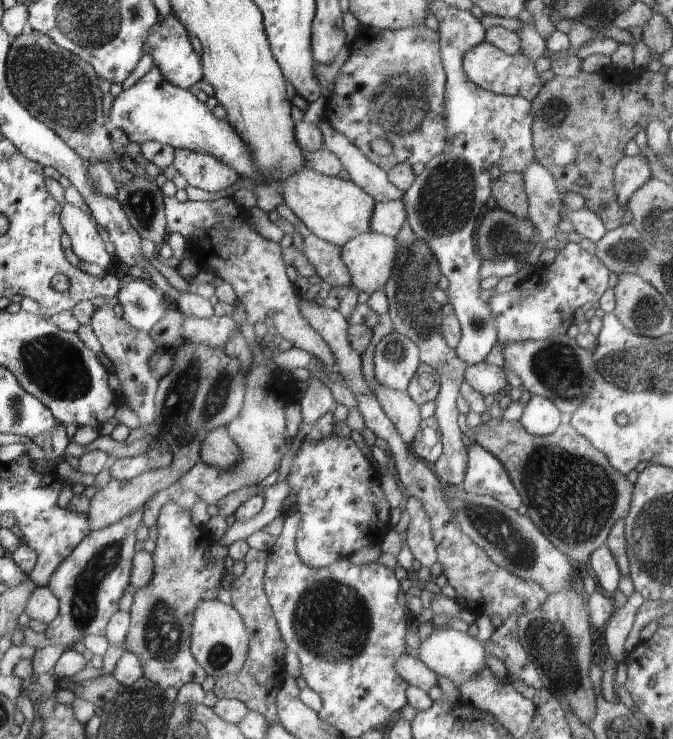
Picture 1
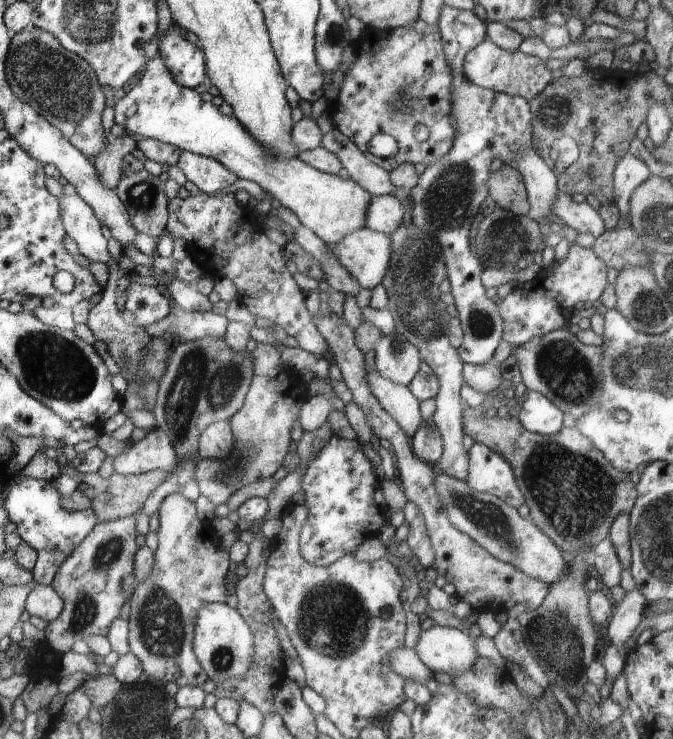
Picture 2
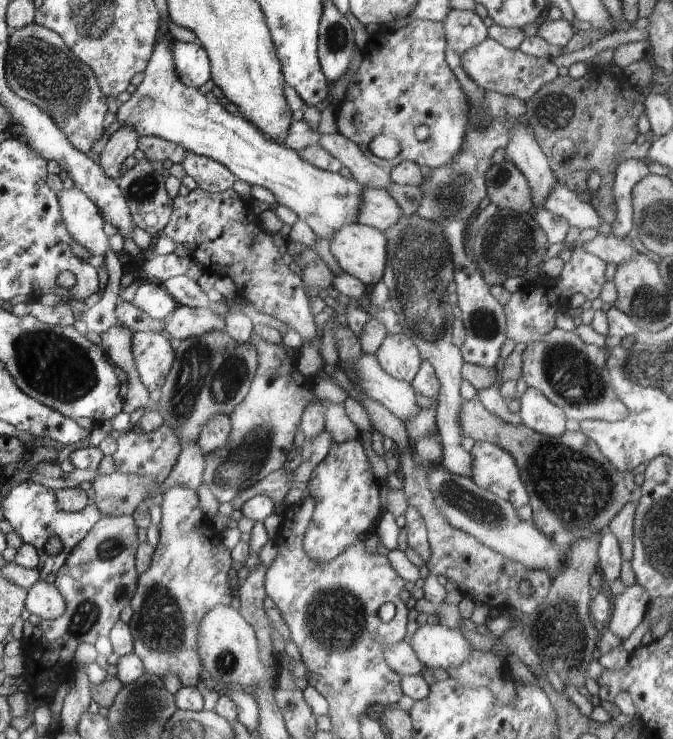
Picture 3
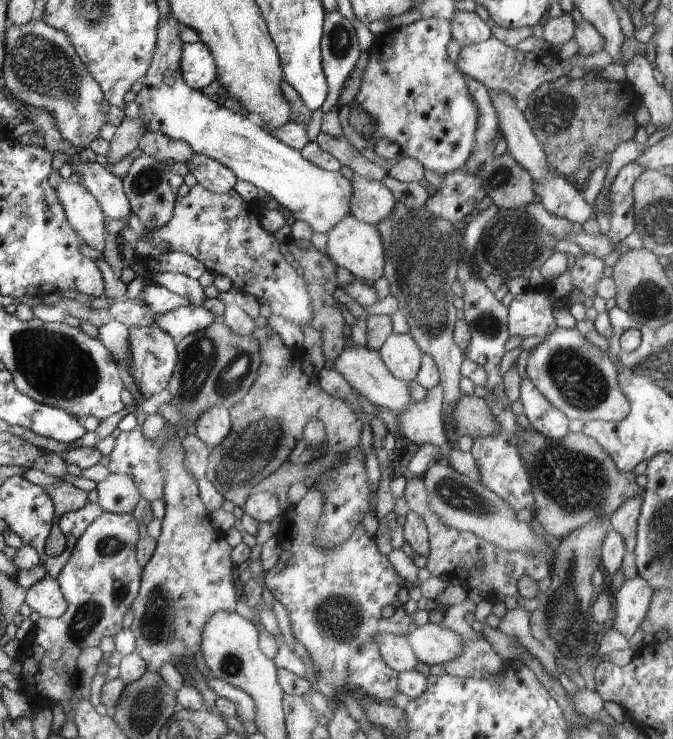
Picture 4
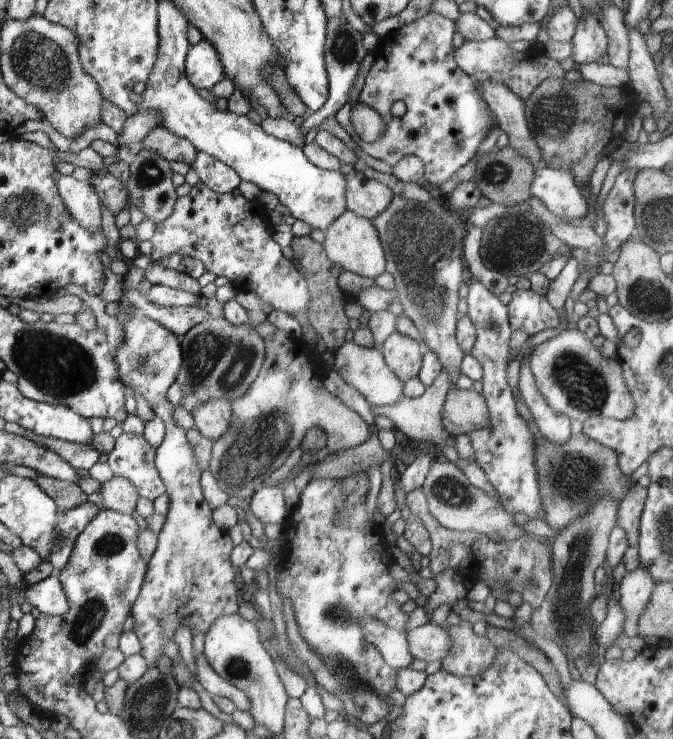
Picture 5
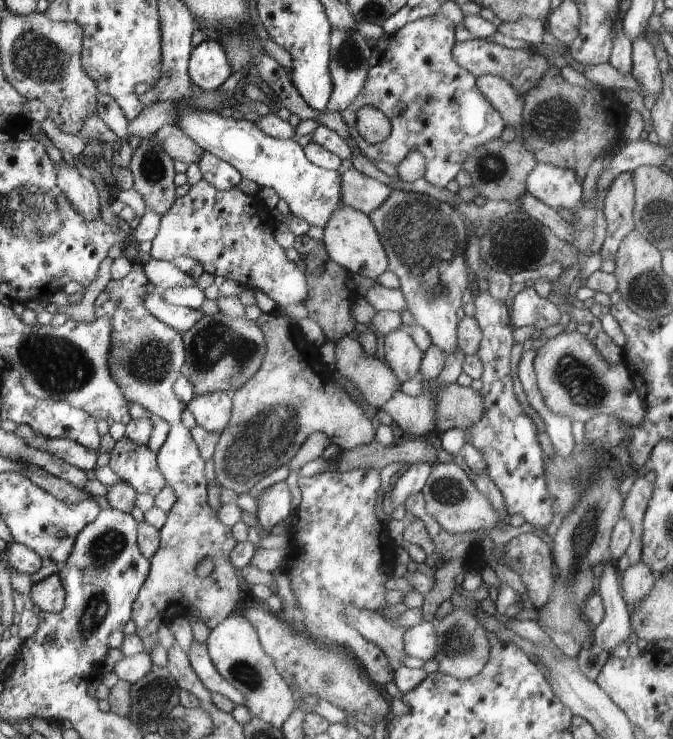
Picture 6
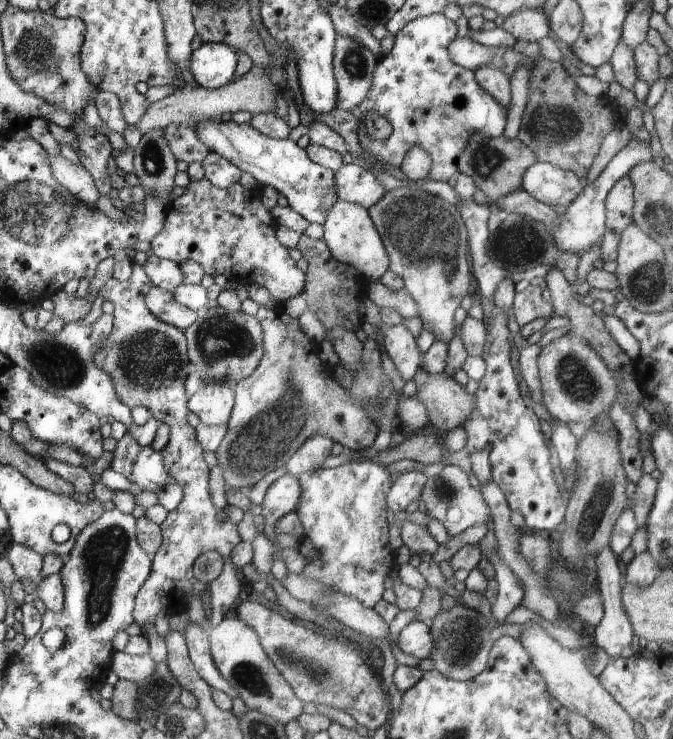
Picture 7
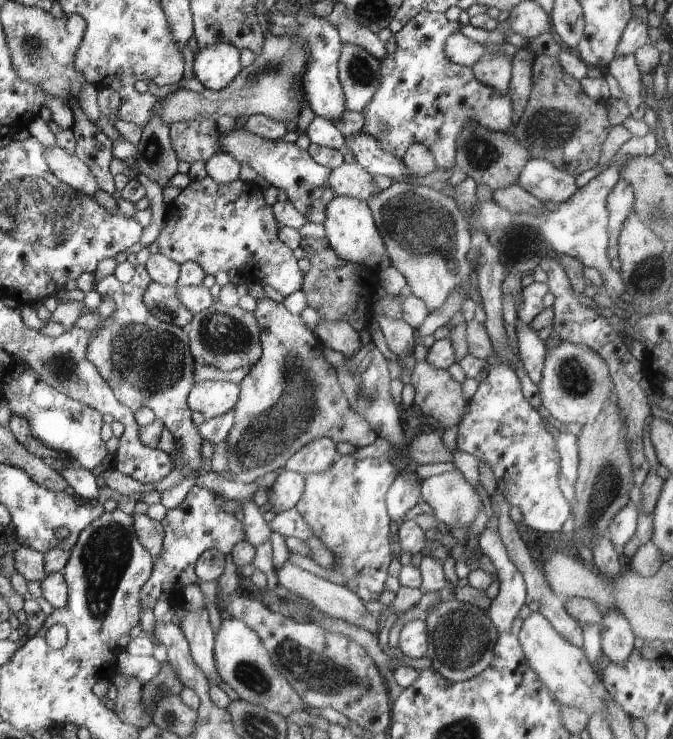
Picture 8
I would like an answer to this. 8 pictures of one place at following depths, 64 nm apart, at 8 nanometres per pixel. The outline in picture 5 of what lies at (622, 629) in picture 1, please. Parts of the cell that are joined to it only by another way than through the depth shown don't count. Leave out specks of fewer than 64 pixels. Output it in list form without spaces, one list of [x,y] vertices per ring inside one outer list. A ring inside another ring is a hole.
[[[639,566],[634,572],[627,572],[618,585],[617,601],[622,610],[624,610],[624,616],[626,616],[626,622],[624,622],[624,634],[630,638],[637,636],[636,622],[640,620],[646,604],[650,600],[655,582],[652,580],[652,576],[642,570]]]

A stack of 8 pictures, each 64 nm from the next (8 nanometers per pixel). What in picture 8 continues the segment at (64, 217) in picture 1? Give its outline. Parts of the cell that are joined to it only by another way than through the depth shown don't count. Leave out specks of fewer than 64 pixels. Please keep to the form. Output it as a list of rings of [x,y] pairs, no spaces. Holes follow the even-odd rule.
[[[58,145],[45,146],[41,151],[52,174],[60,182],[70,185],[70,188],[75,188],[78,192],[86,193],[86,196],[95,196],[99,189],[97,177],[81,157],[68,154]]]

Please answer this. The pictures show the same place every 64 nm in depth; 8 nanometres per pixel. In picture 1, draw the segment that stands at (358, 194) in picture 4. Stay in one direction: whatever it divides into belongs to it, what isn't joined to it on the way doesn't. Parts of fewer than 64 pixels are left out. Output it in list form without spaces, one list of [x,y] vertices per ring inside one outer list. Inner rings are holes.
[[[402,200],[375,204],[370,228],[374,233],[396,237],[406,222],[407,213]]]

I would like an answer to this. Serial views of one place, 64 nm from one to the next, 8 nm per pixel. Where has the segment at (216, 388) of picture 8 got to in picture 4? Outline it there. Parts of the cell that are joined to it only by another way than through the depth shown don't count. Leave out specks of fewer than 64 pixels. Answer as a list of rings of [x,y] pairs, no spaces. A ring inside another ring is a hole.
[[[210,408],[206,414],[200,414],[193,426],[194,434],[206,446],[214,448],[218,446],[230,432],[231,418],[227,408]]]

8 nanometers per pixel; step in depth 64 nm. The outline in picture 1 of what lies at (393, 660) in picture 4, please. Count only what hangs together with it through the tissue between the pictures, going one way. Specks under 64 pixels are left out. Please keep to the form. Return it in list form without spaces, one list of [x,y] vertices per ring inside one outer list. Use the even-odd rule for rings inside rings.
[[[408,653],[397,658],[395,670],[403,681],[424,692],[438,684],[438,676],[429,670],[423,661],[413,658]]]

